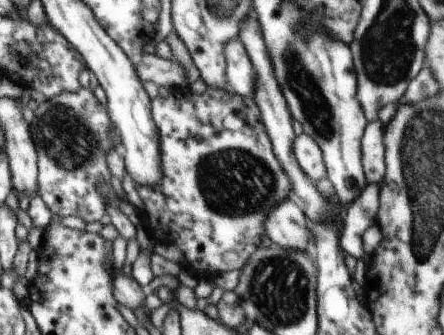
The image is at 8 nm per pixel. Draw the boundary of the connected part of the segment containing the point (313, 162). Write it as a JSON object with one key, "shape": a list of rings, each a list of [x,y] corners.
{"shape":[[[302,133],[295,136],[292,151],[300,170],[311,182],[314,183],[326,177],[320,147],[308,135]]]}

